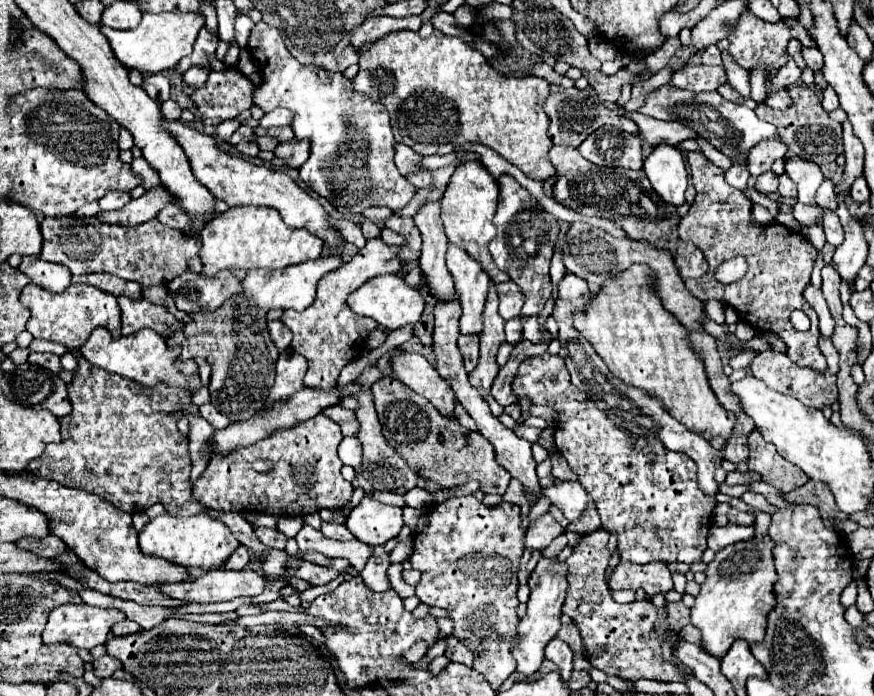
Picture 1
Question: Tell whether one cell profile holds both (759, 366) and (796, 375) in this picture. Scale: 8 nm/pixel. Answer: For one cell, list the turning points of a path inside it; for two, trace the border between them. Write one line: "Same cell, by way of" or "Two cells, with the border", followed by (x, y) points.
Same cell, by way of (778, 374)

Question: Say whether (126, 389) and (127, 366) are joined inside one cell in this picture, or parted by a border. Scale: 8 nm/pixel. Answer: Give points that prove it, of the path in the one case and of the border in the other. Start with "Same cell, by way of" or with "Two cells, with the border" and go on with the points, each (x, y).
Two cells, with the border (79, 351), (87, 360), (87, 363), (103, 368), (108, 372), (119, 374), (142, 386), (151, 388), (158, 384), (165, 384), (174, 388), (190, 390)

